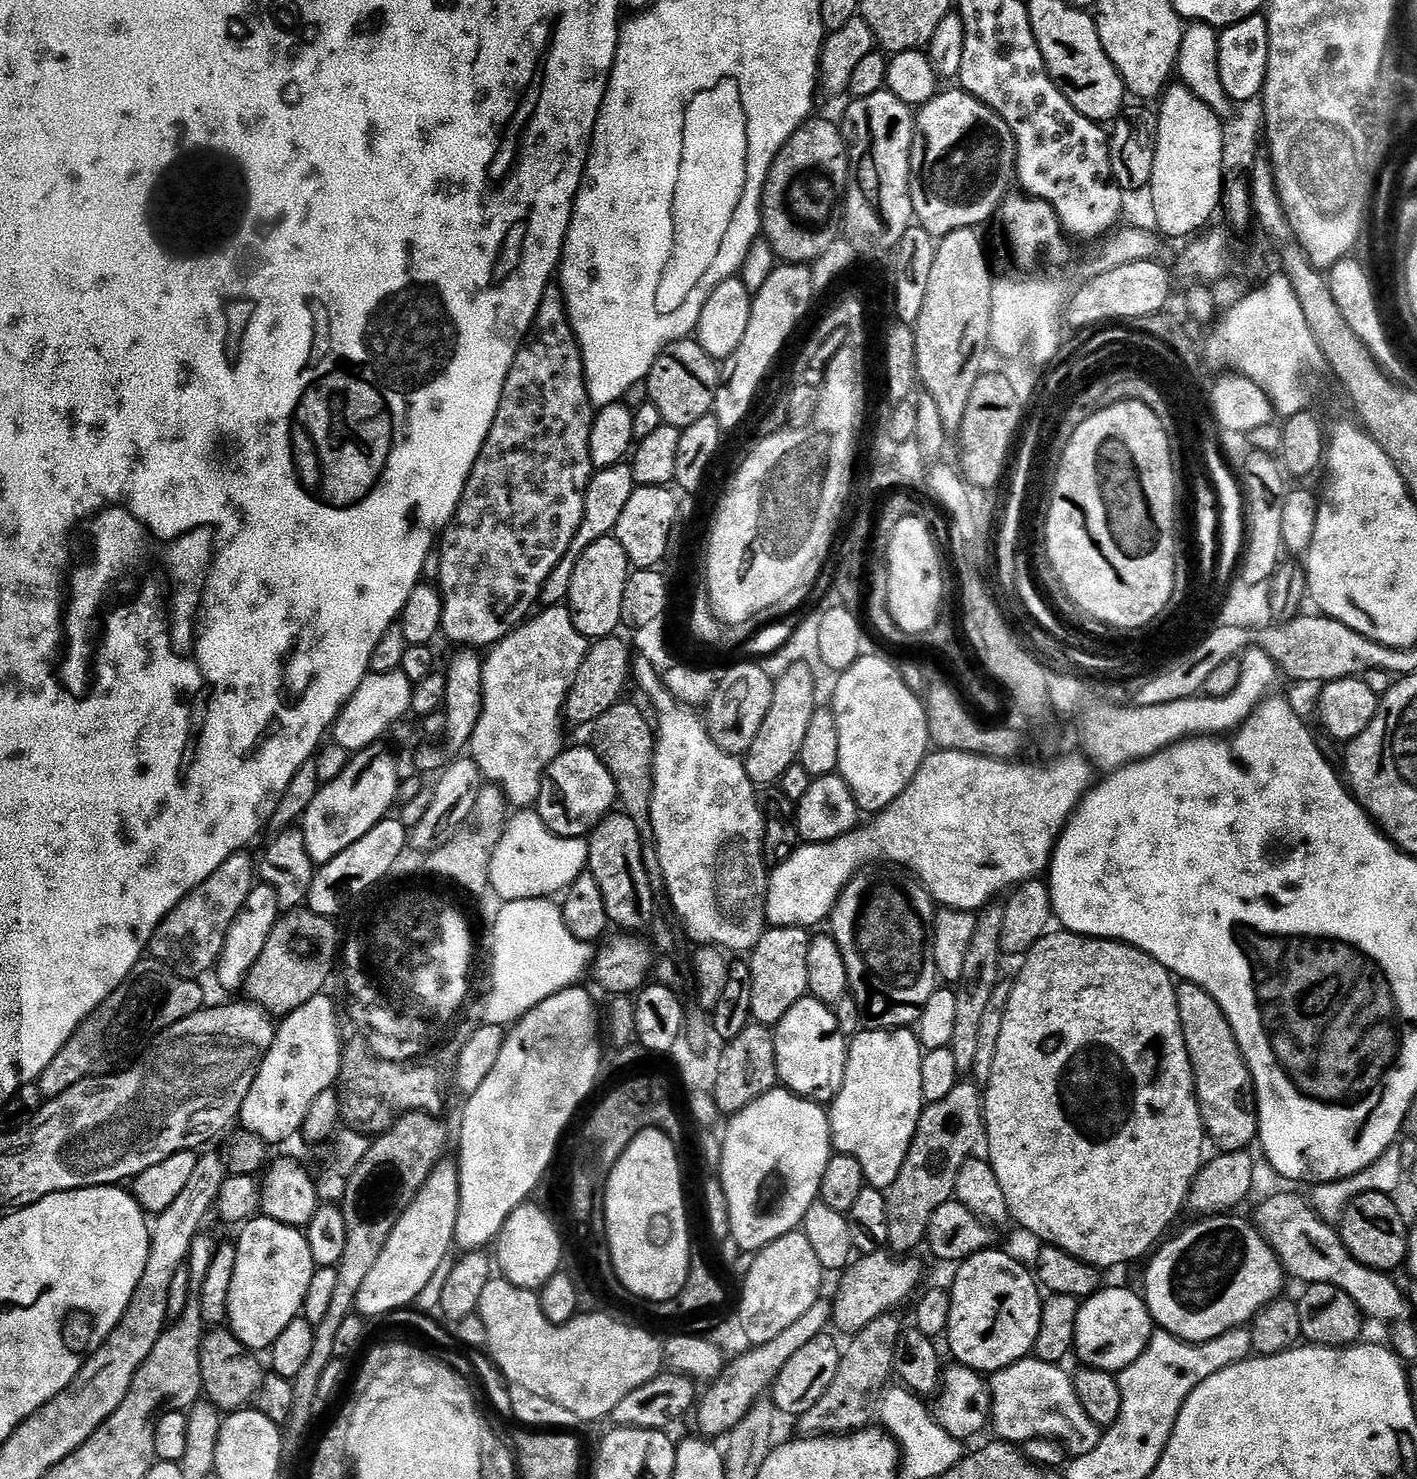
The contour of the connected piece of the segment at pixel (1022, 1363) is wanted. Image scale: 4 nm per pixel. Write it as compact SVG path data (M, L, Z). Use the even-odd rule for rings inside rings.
M1027 1356L1009 1367L1000 1368L989 1377L990 1430L999 1441L1021 1444L1020 1442L1031 1438L1032 1430L1035 1435L1043 1437L1046 1423L1054 1424L1051 1406L1060 1406L1060 1403L1063 1405L1072 1388L1069 1373L1066 1374L1060 1368L1062 1367L1055 1363ZM1037 1418L1041 1421L1037 1421ZM1048 1418L1050 1421L1047 1421Z

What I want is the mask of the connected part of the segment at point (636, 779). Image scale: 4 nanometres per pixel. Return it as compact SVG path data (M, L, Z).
M618 702L606 714L583 725L586 746L595 753L599 763L604 764L614 779L615 793L630 806L643 805L646 785L649 783L650 735L648 724L632 702Z

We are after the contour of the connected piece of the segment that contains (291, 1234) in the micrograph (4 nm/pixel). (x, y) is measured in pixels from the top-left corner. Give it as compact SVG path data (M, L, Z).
M252 1218L239 1232L240 1250L233 1258L229 1278L226 1324L245 1348L264 1350L301 1315L300 1307L305 1307L309 1289L310 1264L301 1237L299 1240L299 1235L284 1224Z

